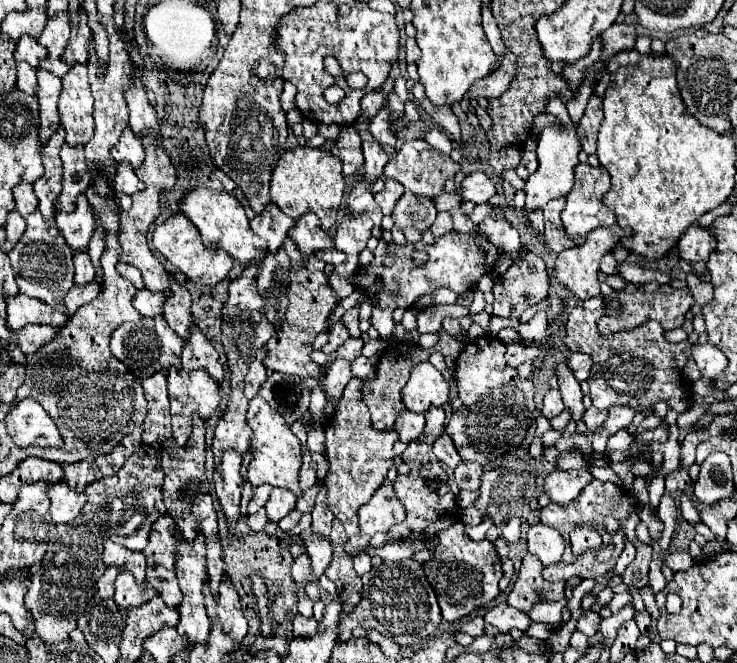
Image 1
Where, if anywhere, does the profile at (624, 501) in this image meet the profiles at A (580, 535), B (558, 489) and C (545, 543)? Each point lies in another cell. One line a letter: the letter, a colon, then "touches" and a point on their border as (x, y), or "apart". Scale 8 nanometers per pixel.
A: touches (580, 525)
B: touches (573, 498)
C: touches (556, 530)

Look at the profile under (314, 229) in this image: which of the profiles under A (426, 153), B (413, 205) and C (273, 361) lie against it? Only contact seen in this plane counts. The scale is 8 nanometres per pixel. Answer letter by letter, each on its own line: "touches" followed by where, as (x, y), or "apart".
A: apart
B: apart
C: touches (295, 244)

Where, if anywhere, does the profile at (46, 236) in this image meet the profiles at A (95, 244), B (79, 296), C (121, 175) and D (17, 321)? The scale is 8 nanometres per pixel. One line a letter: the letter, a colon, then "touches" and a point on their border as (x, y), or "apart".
A: apart
B: touches (64, 299)
C: apart
D: touches (43, 301)

